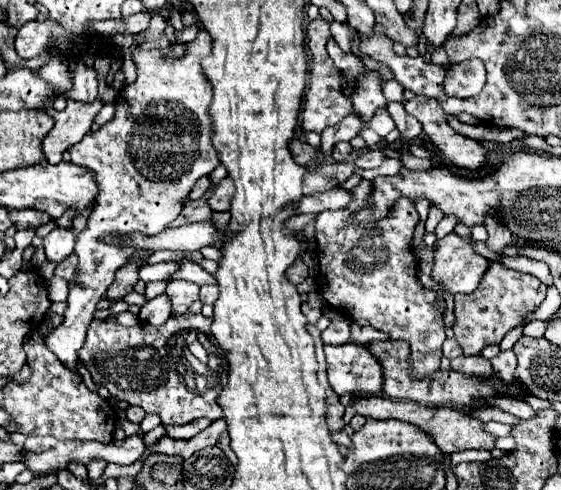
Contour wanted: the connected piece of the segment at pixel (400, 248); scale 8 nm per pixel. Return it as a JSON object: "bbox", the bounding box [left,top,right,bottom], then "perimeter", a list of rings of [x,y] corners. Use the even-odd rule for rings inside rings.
{"bbox":[315,180,445,378],"perimeter":[[[363,180],[353,190],[353,202],[345,210],[325,210],[317,216],[315,224],[315,238],[317,238],[317,256],[319,256],[319,292],[321,296],[337,308],[341,314],[349,316],[351,320],[365,318],[373,328],[387,332],[391,338],[399,338],[411,344],[411,366],[417,378],[429,378],[439,370],[441,362],[441,344],[445,340],[445,322],[443,314],[445,308],[437,306],[437,292],[427,290],[419,284],[417,278],[417,260],[411,248],[413,228],[419,222],[419,214],[415,210],[413,200],[397,200],[393,204],[389,216],[377,220],[375,224],[357,224],[351,220],[351,210],[361,210],[369,202],[373,194],[373,182]]]}

